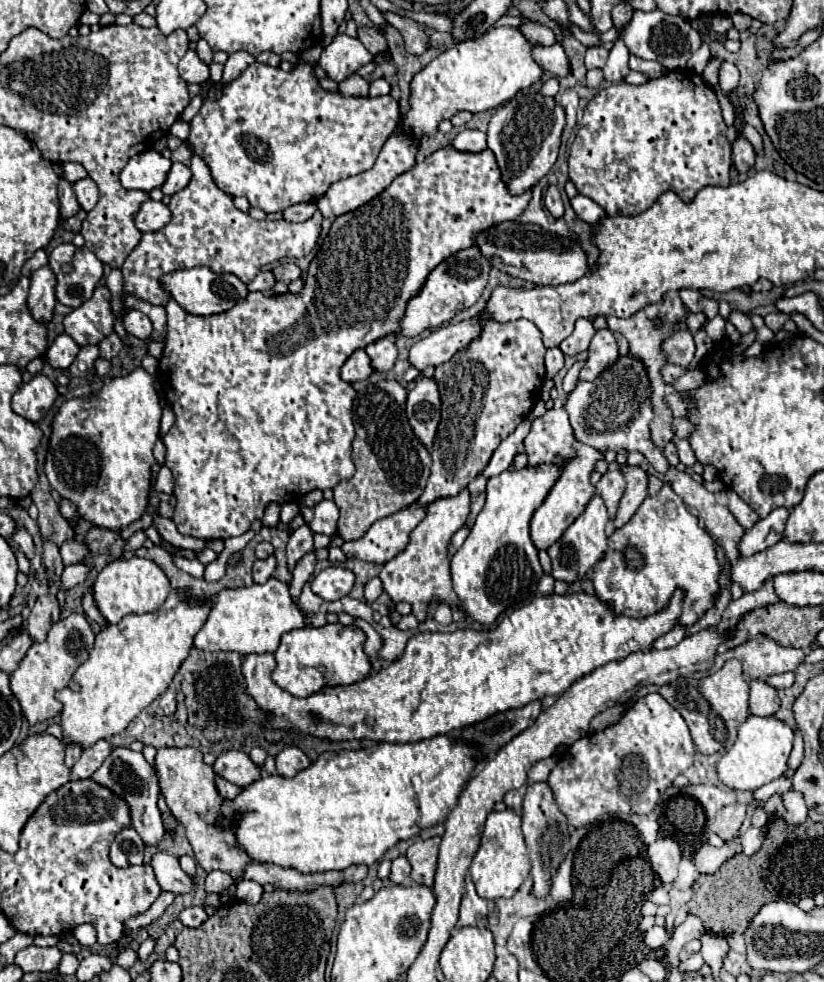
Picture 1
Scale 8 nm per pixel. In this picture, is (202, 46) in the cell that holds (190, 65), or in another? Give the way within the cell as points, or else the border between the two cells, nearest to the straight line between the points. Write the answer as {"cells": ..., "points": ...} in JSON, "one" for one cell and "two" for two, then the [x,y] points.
{"cells":"two","points":[[194,47],[194,49],[197,52],[197,55],[199,56],[199,59],[201,59],[201,61],[205,63],[205,65],[209,66]]}

